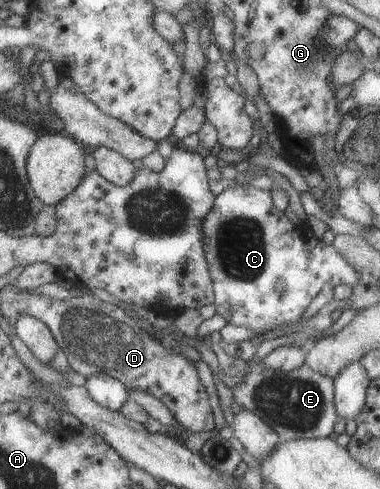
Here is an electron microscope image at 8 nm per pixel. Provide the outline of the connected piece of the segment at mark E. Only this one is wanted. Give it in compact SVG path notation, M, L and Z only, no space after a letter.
M260 357L248 362L246 376L233 386L233 414L246 409L258 414L284 441L317 439L330 436L336 426L339 412L335 403L335 379L314 370L310 365L288 371L272 370Z

